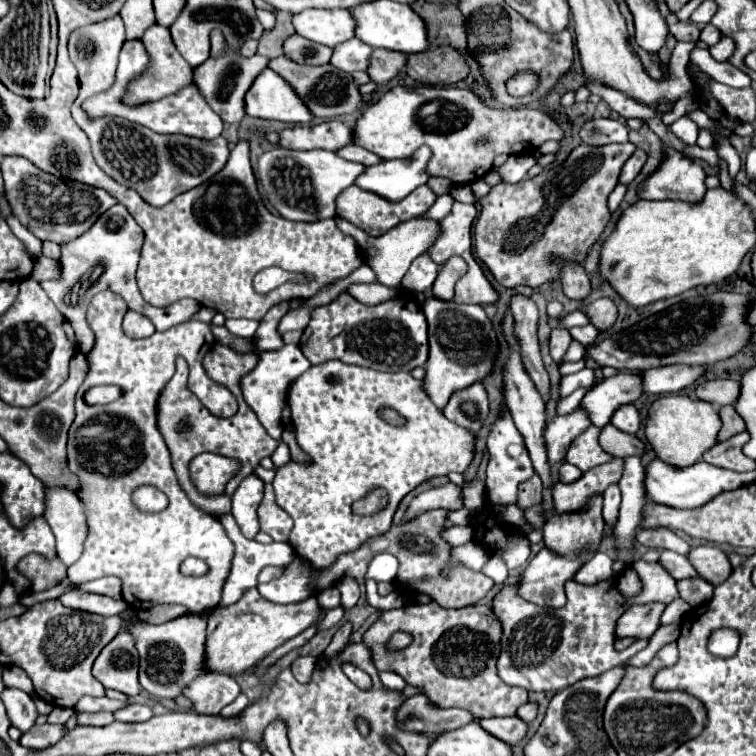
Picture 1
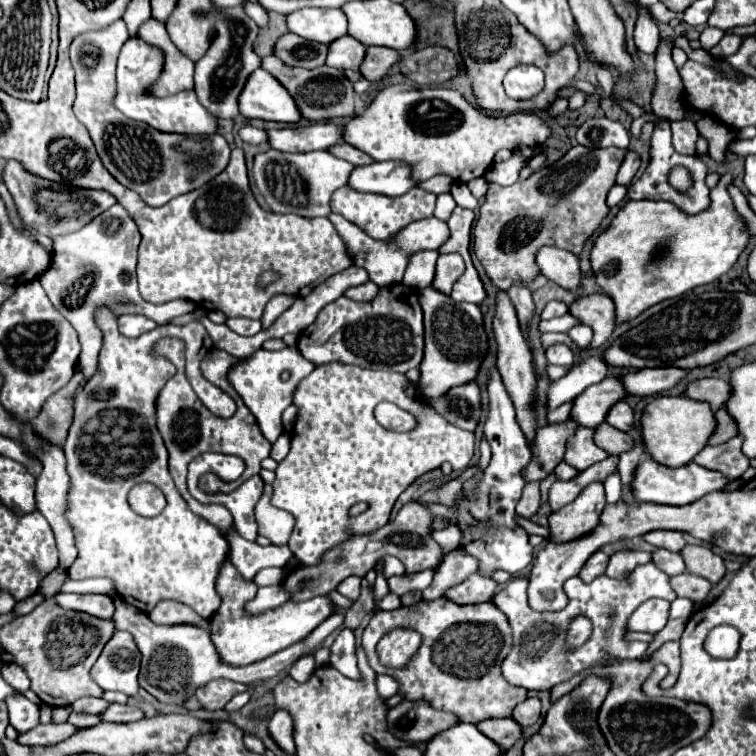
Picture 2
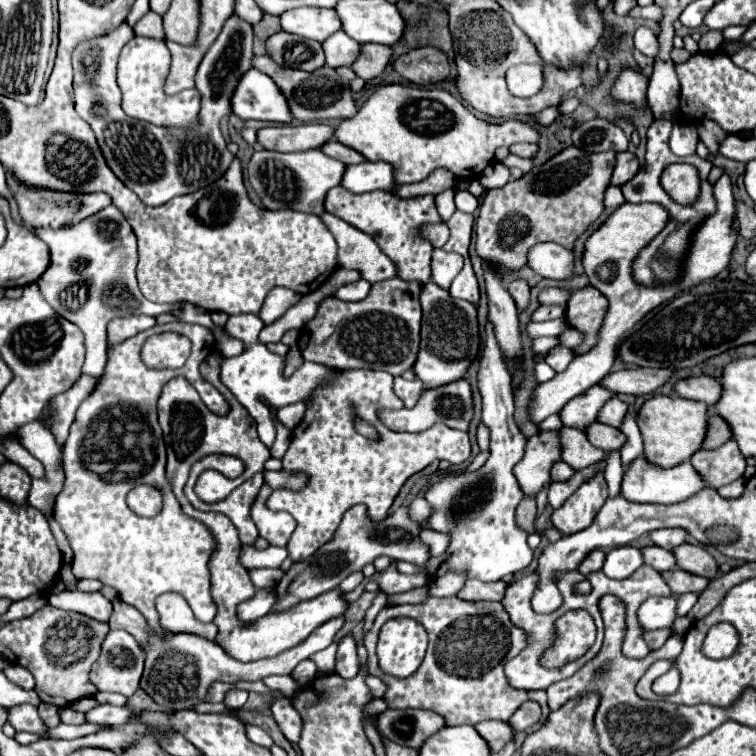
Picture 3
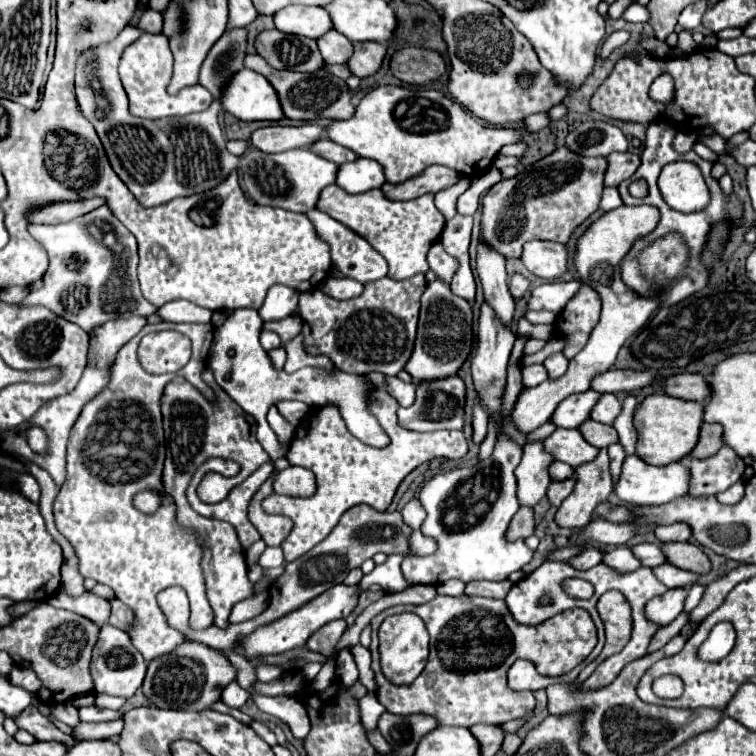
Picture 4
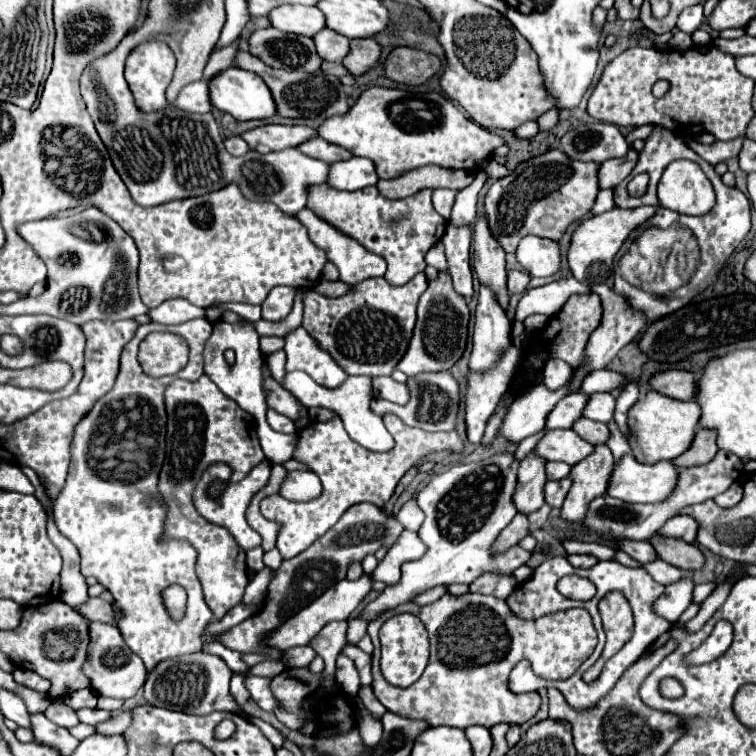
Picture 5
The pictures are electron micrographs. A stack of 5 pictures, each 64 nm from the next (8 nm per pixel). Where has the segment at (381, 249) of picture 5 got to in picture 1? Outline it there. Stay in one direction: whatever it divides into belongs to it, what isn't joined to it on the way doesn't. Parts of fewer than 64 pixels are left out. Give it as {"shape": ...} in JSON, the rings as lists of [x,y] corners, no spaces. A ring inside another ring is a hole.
{"shape":[[[350,186],[350,188],[346,188],[346,190],[338,196],[336,206],[338,206],[338,216],[342,216],[344,220],[348,220],[348,222],[352,222],[354,226],[362,228],[362,230],[364,230],[366,234],[370,234],[370,236],[380,236],[380,234],[384,234],[386,230],[394,228],[396,224],[406,222],[406,220],[412,220],[412,218],[420,216],[422,212],[426,212],[426,210],[434,204],[434,200],[436,200],[436,194],[434,194],[428,186],[416,188],[412,194],[408,194],[408,196],[406,196],[404,200],[400,200],[400,202],[388,202],[388,200],[376,196],[374,192],[366,192],[366,190],[360,190],[358,186]],[[422,254],[414,260],[414,264],[410,266],[410,270],[406,272],[406,276],[402,278],[402,286],[412,290],[412,292],[426,292],[432,288],[434,280],[438,276],[438,268],[432,262],[430,256]]]}

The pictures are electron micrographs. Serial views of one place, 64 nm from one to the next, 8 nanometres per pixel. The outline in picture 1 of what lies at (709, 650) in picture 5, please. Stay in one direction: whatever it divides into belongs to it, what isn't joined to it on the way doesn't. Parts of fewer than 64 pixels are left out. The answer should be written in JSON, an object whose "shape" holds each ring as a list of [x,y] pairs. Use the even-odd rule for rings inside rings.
{"shape":[[[720,628],[720,630],[716,630],[716,632],[710,636],[708,650],[714,652],[716,656],[728,658],[728,656],[734,656],[734,654],[736,654],[738,644],[740,644],[740,634],[738,634],[736,630]]]}

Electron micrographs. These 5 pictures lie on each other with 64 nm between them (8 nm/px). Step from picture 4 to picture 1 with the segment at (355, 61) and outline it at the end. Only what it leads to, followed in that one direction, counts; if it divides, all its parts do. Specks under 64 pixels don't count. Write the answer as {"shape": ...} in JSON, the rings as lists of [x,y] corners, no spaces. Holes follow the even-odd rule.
{"shape":[[[376,48],[372,52],[372,58],[370,58],[368,76],[376,84],[384,84],[384,82],[390,82],[392,78],[396,78],[398,72],[404,66],[406,66],[406,54],[394,52],[394,50],[380,50],[380,48]]]}

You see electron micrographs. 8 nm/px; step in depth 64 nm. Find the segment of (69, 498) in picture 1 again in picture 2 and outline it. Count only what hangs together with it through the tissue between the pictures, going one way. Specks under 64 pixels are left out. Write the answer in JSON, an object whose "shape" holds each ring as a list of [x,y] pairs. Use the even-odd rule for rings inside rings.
{"shape":[[[27,426],[22,433],[22,440],[27,448],[34,453],[38,459],[44,465],[42,474],[36,482],[36,504],[38,504],[38,510],[46,516],[48,524],[52,526],[54,530],[54,536],[56,536],[56,546],[58,546],[58,552],[60,552],[60,566],[66,570],[72,560],[78,556],[78,548],[76,548],[76,540],[74,540],[74,530],[66,518],[66,510],[68,510],[68,490],[70,490],[70,478],[66,474],[66,459],[64,452],[61,448],[55,445],[48,444],[45,440],[42,440],[38,435],[32,434],[33,429]]]}

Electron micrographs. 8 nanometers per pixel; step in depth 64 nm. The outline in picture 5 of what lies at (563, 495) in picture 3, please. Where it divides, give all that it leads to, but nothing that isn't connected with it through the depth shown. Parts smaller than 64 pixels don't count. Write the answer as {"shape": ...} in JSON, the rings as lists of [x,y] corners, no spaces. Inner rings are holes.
{"shape":[[[564,478],[564,480],[556,480],[556,482],[548,482],[544,492],[546,492],[546,502],[552,506],[552,508],[562,508],[562,502],[568,494],[572,486],[572,480],[570,478]]]}

